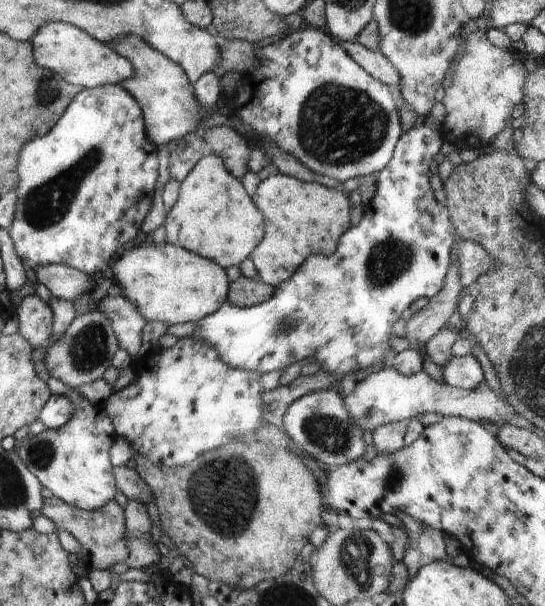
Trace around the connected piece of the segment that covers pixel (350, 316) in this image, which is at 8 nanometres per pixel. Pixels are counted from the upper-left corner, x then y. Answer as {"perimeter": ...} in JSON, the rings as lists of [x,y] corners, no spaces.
{"perimeter":[[[420,121],[401,135],[391,162],[377,177],[375,197],[365,207],[361,221],[340,238],[335,253],[309,255],[300,270],[288,281],[279,283],[271,299],[264,303],[237,307],[224,302],[220,310],[197,323],[193,336],[219,352],[220,359],[228,367],[259,371],[262,375],[286,371],[303,359],[315,357],[321,370],[341,380],[346,375],[368,371],[383,355],[387,357],[391,351],[391,346],[387,347],[387,337],[395,321],[415,299],[440,294],[452,266],[451,249],[456,227],[449,223],[447,207],[435,201],[429,185],[429,163],[441,145],[440,131],[427,122]]]}

